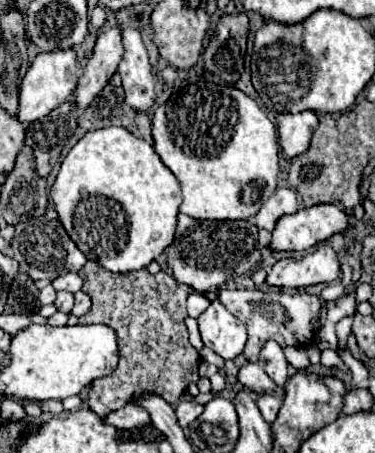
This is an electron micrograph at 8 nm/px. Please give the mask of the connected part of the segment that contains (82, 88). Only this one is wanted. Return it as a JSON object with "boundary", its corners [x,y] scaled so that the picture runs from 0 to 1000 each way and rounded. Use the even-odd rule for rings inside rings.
{"boundary":[[[320,62],[267,71],[251,102],[251,119],[208,177],[203,203],[192,208],[203,238],[229,238],[261,212],[261,203],[288,185],[288,177],[309,159],[325,124],[331,102],[320,93]]]}

